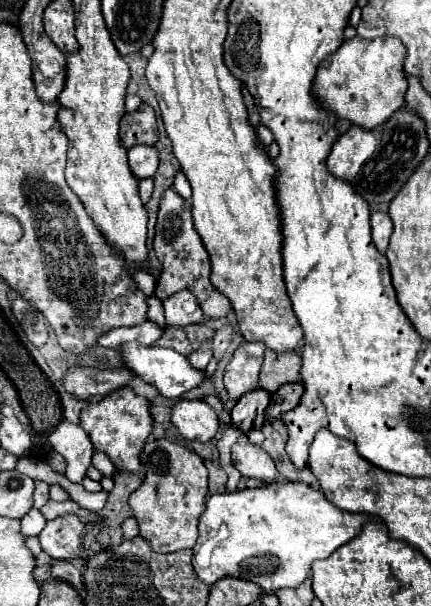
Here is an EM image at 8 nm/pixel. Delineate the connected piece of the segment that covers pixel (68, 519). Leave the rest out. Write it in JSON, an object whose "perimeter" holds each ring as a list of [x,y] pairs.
{"perimeter":[[[62,515],[48,521],[40,533],[40,545],[52,559],[82,557],[82,535],[86,525],[76,515]]]}

